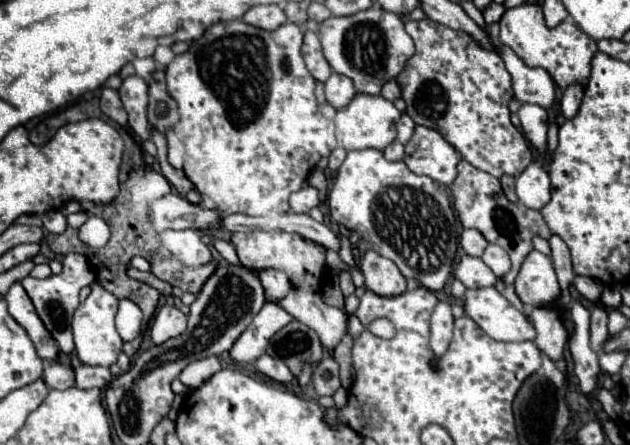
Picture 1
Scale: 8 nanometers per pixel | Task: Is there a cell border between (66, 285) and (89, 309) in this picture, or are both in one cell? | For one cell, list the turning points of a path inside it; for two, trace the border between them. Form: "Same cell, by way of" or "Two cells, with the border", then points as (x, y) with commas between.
Two cells, with the border (74, 356), (75, 344), (73, 341), (73, 330), (71, 325), (73, 322), (75, 311), (77, 310), (77, 307), (81, 304), (81, 300)

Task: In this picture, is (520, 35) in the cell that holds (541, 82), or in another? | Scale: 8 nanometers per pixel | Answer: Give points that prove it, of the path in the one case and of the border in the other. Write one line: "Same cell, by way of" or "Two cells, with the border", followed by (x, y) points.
Two cells, with the border (499, 22), (500, 42), (511, 48), (526, 63), (526, 66), (546, 70), (559, 91)

